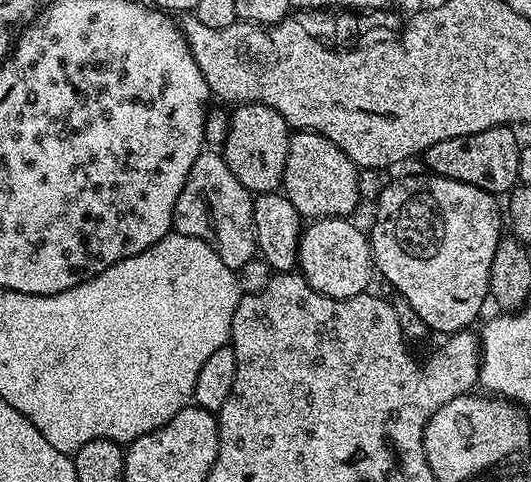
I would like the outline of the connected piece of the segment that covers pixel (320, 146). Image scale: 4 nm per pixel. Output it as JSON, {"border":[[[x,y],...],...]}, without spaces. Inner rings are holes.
{"border":[[[295,132],[289,143],[288,159],[282,176],[281,190],[304,219],[320,217],[345,217],[361,202],[359,191],[359,166],[331,140],[316,132]]]}

